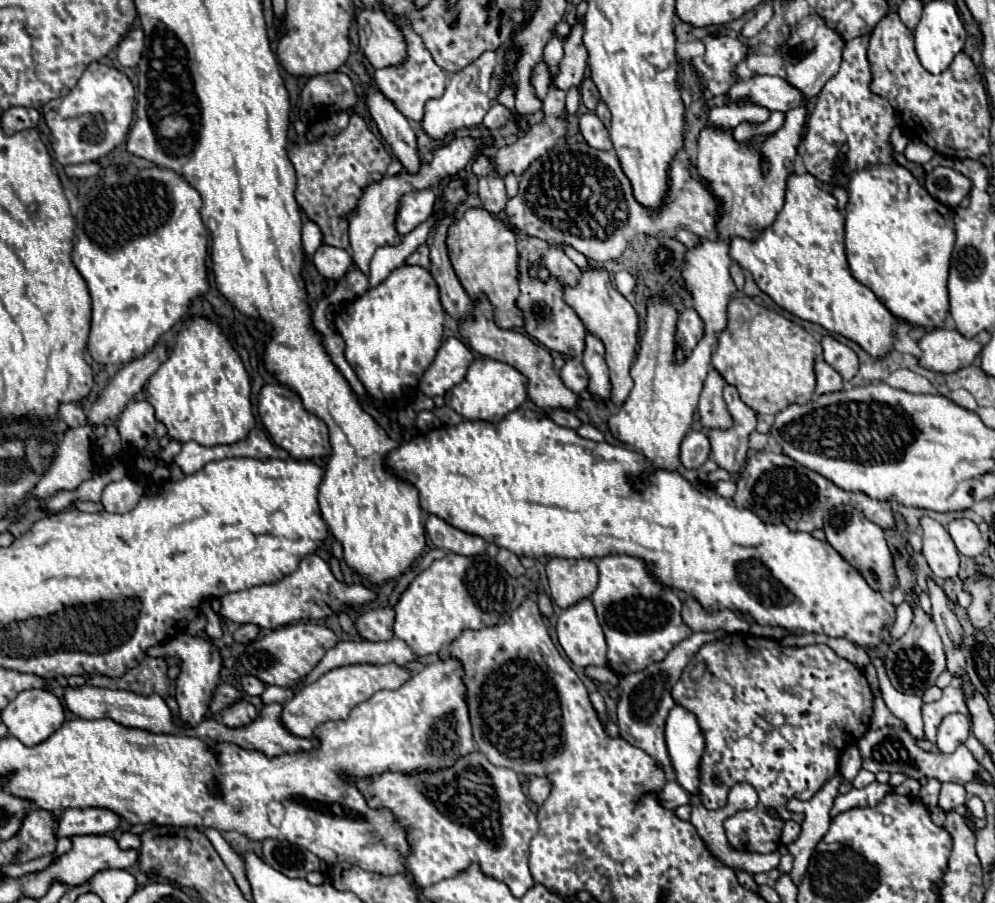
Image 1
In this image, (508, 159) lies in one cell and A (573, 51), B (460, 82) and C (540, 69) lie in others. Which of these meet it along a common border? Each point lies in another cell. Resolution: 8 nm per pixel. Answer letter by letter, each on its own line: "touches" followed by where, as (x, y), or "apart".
A: touches (557, 88)
B: apart
C: touches (547, 92)

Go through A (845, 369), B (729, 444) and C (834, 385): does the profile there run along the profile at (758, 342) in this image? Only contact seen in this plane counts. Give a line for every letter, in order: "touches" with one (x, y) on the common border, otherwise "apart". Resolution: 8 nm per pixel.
A: touches (821, 347)
B: touches (741, 398)
C: touches (815, 374)

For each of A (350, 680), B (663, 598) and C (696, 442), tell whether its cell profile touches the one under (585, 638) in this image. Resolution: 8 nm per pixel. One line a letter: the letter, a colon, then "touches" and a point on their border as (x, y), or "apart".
A: apart
B: touches (601, 628)
C: apart

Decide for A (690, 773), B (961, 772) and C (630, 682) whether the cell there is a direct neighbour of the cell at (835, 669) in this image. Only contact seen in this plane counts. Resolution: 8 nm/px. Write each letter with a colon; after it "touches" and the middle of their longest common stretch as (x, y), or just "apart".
A: touches (703, 737)
B: touches (862, 735)
C: touches (686, 667)

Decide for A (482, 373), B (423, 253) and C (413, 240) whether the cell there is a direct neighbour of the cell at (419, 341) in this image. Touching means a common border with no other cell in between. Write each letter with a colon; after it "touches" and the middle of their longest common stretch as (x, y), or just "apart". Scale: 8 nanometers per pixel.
A: apart
B: touches (417, 265)
C: touches (388, 275)

